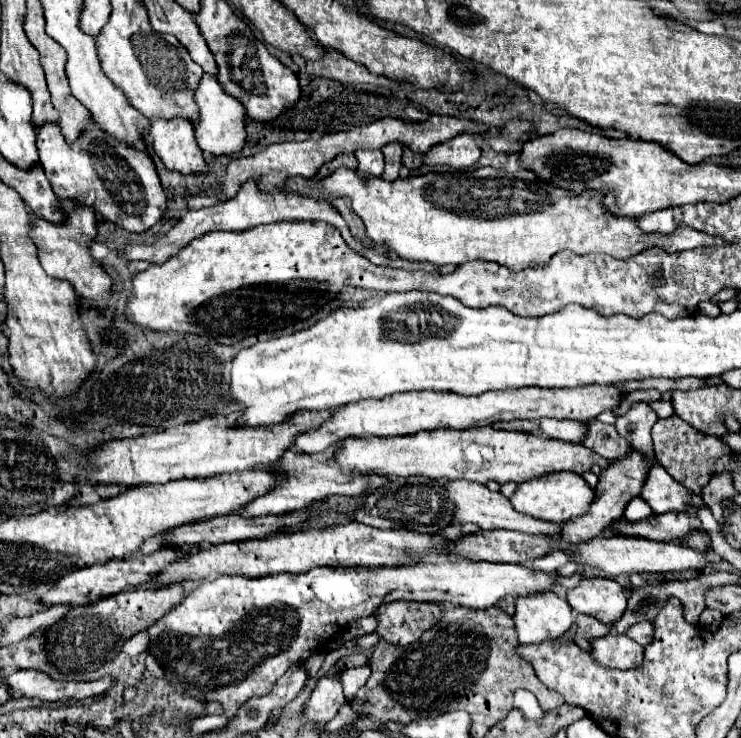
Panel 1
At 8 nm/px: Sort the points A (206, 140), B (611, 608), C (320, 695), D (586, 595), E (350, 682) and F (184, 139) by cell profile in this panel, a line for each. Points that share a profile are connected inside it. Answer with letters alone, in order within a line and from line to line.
A
B D
C
E
F

